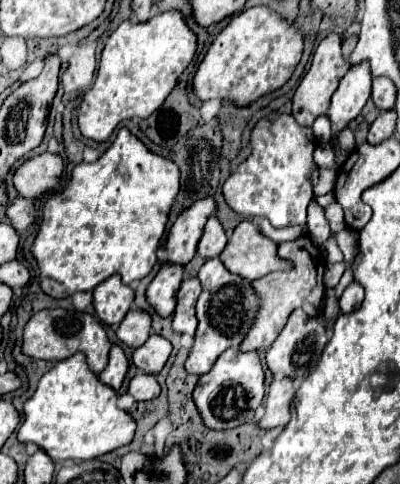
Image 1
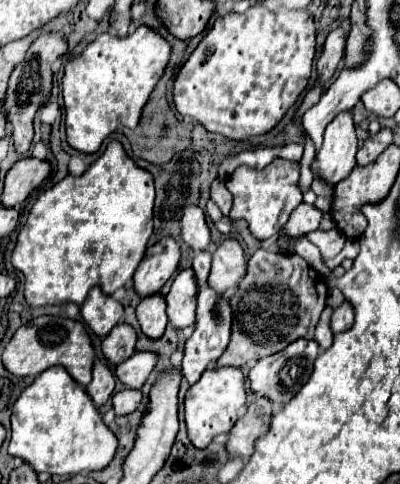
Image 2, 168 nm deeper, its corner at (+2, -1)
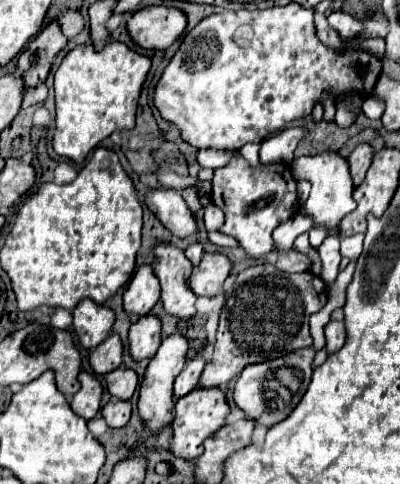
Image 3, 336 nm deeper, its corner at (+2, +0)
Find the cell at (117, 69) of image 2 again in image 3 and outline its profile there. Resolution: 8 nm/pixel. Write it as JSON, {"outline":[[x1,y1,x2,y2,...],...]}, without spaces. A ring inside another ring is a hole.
{"outline":[[115,41,101,51,95,51,93,45,79,45,69,51,55,71,55,153,73,163,83,163,113,131,133,129,137,99,149,69,151,61,145,55,129,51]]}

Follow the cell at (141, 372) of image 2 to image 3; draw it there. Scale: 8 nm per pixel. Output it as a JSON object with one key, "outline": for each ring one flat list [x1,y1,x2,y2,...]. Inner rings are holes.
{"outline":[[115,369,105,377,107,391,117,399,131,399,137,387,137,375,131,369]]}

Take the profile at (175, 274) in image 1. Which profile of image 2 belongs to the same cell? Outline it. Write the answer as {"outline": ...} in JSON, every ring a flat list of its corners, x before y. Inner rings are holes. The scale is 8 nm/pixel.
{"outline":[[155,294,151,298,143,298,137,306,137,320,141,330,149,338,159,338,167,326,167,312,165,312,165,296]]}

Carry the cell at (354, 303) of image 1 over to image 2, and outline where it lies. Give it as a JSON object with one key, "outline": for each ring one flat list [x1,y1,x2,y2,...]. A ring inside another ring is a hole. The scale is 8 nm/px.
{"outline":[[345,300,343,304,339,304,333,312,333,318,331,318,331,328,333,332,343,332,343,330,349,330,351,324,353,324,353,318,355,318,355,312,353,312,353,306]]}

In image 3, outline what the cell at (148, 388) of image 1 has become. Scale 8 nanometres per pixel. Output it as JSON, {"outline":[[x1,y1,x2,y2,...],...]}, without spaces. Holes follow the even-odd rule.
{"outline":[[111,399,103,409,101,409,101,417,107,421,107,425,111,429,121,429,129,423,131,417,131,403,129,401,119,401,119,399]]}

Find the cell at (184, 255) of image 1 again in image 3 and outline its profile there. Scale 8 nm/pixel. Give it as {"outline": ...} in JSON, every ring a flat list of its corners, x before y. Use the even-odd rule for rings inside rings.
{"outline":[[143,265,133,273,123,293,123,311,127,313,131,323,135,323,137,319,149,315,149,311,157,301,159,301,159,281,153,275,153,269,149,265]]}

